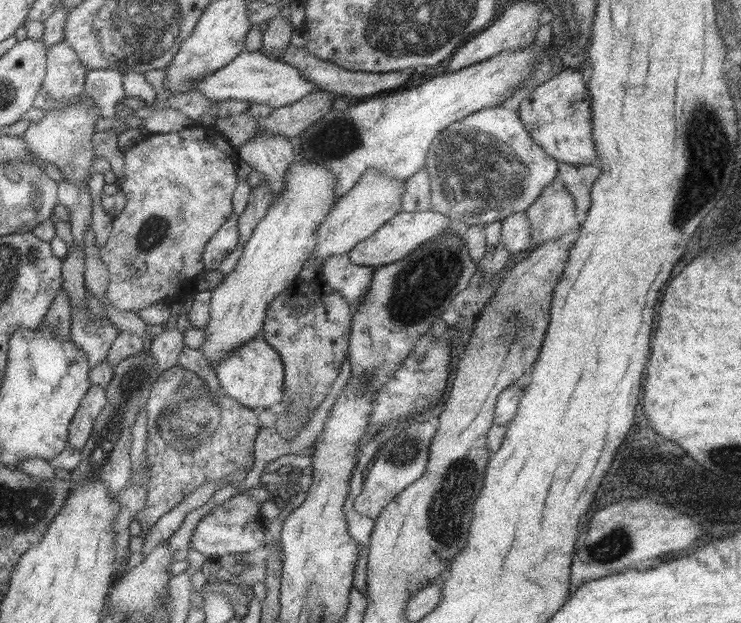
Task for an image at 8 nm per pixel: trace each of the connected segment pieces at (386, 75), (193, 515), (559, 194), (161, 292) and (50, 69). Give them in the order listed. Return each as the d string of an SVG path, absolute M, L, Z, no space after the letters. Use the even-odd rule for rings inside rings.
M289 44L289 46L285 48L285 50L283 50L283 54L279 54L279 56L271 56L271 54L267 54L267 56L273 59L277 59L277 61L295 66L295 68L299 70L299 73L301 73L303 77L309 79L311 83L317 85L317 88L321 91L328 91L329 93L333 92L337 94L344 93L346 96L349 95L350 97L367 96L369 98L372 98L378 92L381 92L383 90L396 91L402 88L405 82L409 80L411 72L413 72L413 67L403 69L402 71L393 72L353 72L351 70L347 70L346 68L341 68L331 62L321 60L316 56L313 56L313 54L305 52L303 48L299 49L291 44Z
M217 489L215 493L207 499L205 504L189 511L189 513L183 517L183 521L181 521L181 525L179 525L177 531L167 539L167 547L169 547L169 551L171 551L171 559L173 559L173 561L179 562L186 559L189 538L191 538L191 534L193 534L192 530L195 524L201 520L203 514L209 514L209 510L211 510L213 506L221 504L225 494L224 489Z
M557 178L553 179L524 211L525 217L527 217L530 224L532 247L539 246L539 244L543 244L547 240L557 240L557 238L577 227L578 222L575 219L574 210L574 200L569 192L565 190L563 182Z
M194 124L177 132L148 134L145 139L141 139L125 149L123 160L123 185L120 191L125 196L125 205L121 209L121 212L112 218L111 232L109 232L107 242L105 242L102 248L99 247L99 260L103 262L108 273L107 287L105 287L105 300L109 302L109 306L113 306L113 308L121 311L135 312L135 310L147 308L147 306L151 306L151 304L159 302L162 299L167 301L184 299L192 290L194 281L204 269L201 256L205 244L207 244L211 236L215 235L219 226L232 214L231 197L233 196L233 191L238 180L236 171L239 156L236 148L230 145L228 140L225 140L224 137L215 132L213 128L205 128L204 126Z
M62 40L46 49L46 73L42 80L41 91L45 97L61 102L82 94L87 68L83 68L77 60L77 54Z

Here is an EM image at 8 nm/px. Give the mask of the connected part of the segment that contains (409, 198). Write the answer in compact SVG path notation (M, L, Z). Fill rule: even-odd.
M421 167L405 180L401 193L400 212L425 212L430 210L431 188L427 168Z

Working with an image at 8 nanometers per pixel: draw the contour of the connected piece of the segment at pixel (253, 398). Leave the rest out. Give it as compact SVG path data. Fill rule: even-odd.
M260 337L241 344L225 358L217 360L212 369L225 394L231 396L241 406L256 412L265 408L275 410L283 399L283 391L281 391L284 378L283 363L279 354Z

